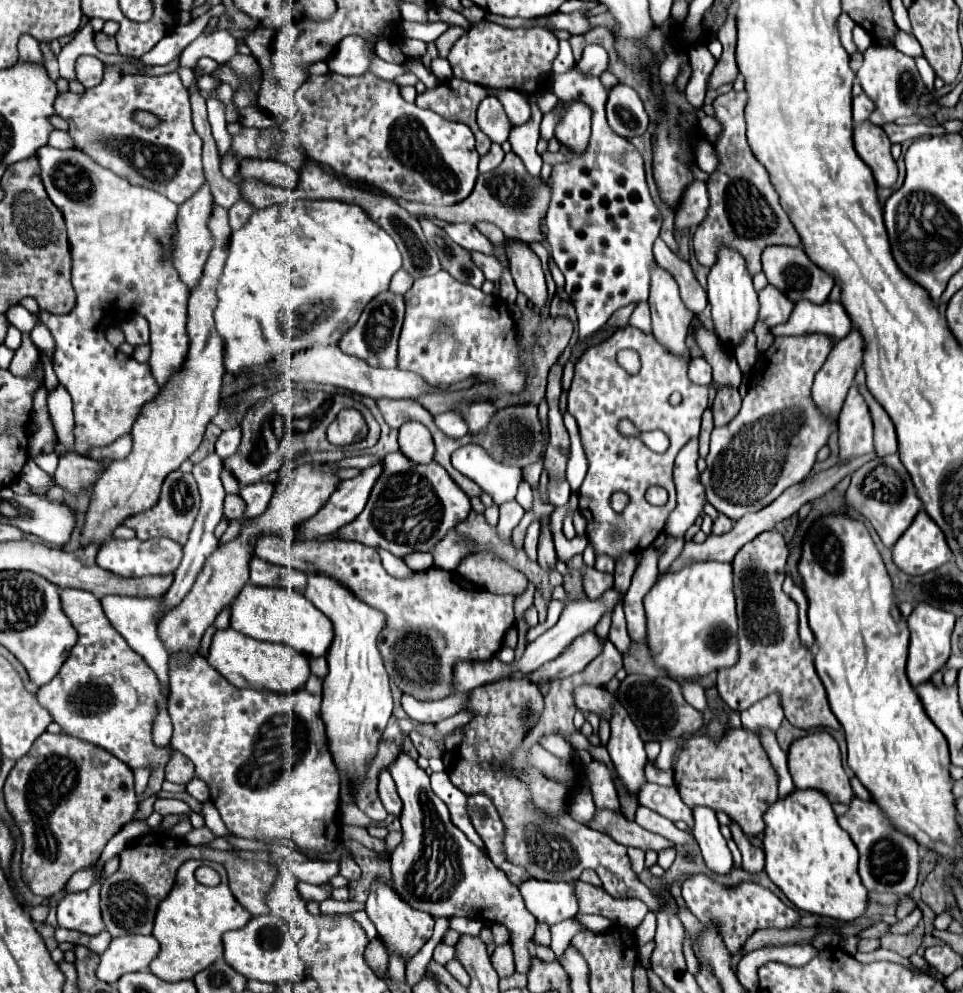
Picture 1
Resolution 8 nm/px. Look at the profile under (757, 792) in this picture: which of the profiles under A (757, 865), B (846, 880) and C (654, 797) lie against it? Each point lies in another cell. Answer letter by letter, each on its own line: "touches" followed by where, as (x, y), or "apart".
A: touches (741, 829)
B: touches (764, 815)
C: touches (681, 798)

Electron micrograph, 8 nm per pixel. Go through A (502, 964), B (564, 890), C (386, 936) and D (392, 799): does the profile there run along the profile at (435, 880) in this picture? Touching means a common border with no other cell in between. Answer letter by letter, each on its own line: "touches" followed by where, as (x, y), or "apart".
A: touches (513, 956)
B: touches (523, 899)
C: touches (408, 903)
D: touches (397, 791)

